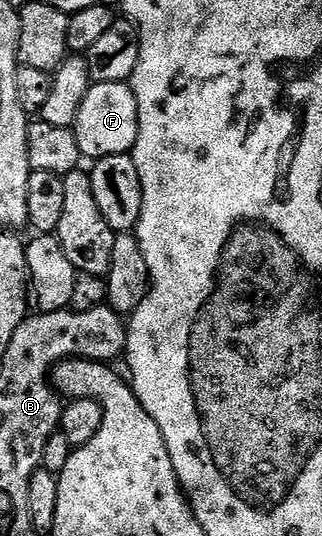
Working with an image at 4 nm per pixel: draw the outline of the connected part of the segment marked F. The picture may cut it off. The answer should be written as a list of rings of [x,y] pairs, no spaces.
[[[130,82],[92,83],[89,93],[85,93],[85,101],[81,101],[73,130],[77,137],[79,154],[84,160],[94,161],[101,157],[126,155],[133,150],[139,132],[139,114],[137,97]]]

